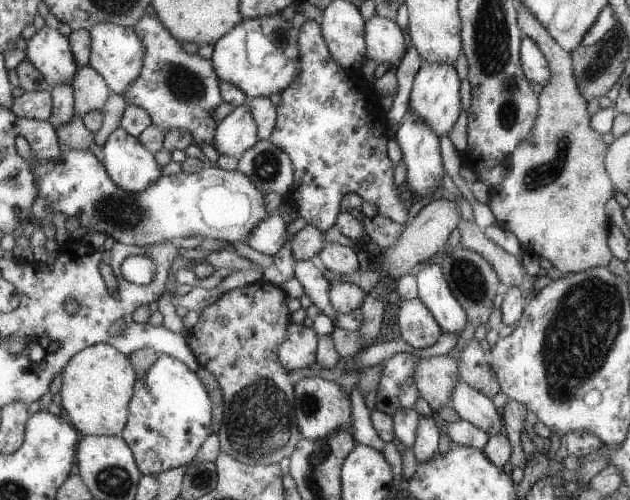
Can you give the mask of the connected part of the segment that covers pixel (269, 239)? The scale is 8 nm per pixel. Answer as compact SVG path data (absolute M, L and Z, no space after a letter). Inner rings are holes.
M272 214L262 218L258 226L249 234L246 244L262 254L274 256L284 244L284 236L287 224L283 222L278 214Z

